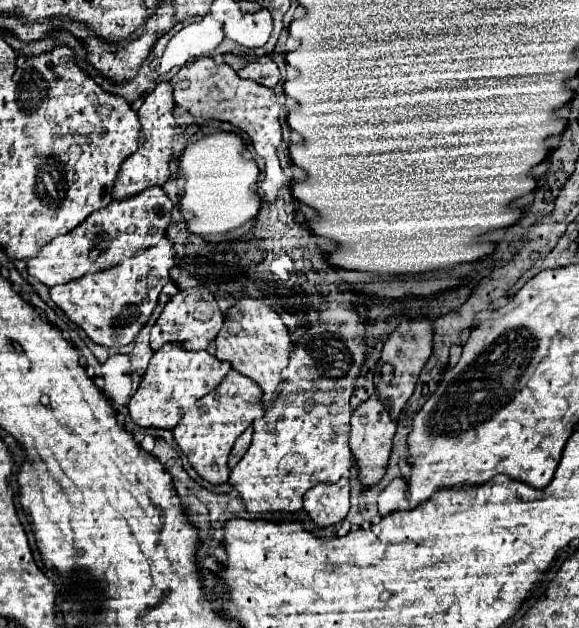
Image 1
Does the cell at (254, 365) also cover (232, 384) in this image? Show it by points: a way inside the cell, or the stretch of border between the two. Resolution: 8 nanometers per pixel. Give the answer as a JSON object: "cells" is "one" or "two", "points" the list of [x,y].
{"cells":"two","points":[[232,370],[238,371],[241,375],[257,383],[262,391],[261,403],[264,410]]}

